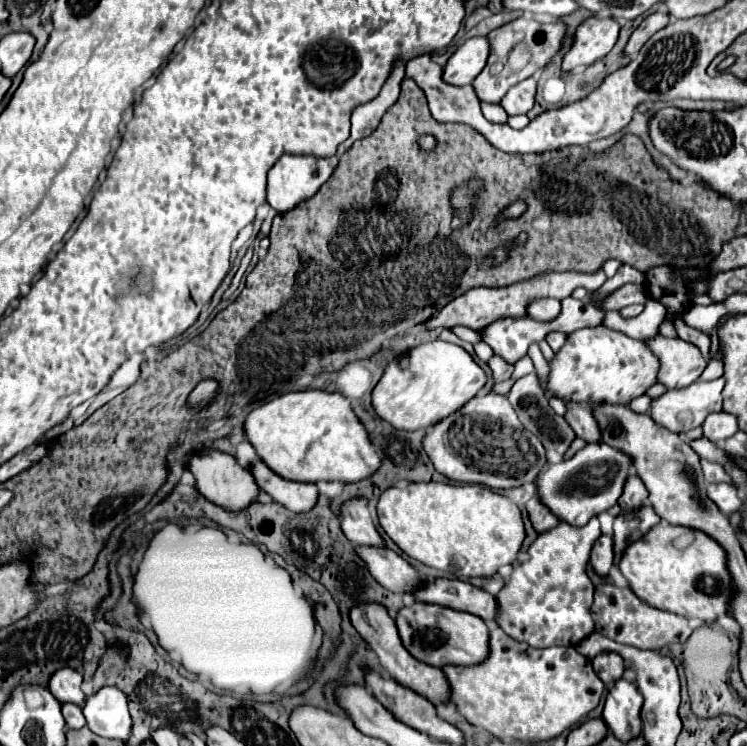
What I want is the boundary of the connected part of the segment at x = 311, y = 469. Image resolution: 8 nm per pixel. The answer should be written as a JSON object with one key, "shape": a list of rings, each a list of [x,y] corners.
{"shape":[[[317,389],[285,393],[255,409],[245,421],[245,433],[267,467],[291,481],[357,483],[381,467],[381,453],[341,393]]]}

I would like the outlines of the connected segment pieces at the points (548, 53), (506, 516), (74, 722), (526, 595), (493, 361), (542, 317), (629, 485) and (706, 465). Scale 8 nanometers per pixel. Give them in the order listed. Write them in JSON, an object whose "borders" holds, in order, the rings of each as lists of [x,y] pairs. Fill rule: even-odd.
{"borders":[[[[519,17],[487,35],[491,43],[491,55],[485,65],[485,69],[477,75],[477,81],[473,81],[475,93],[481,101],[489,103],[499,103],[509,87],[517,85],[519,81],[531,77],[535,71],[543,69],[549,59],[555,55],[555,51],[561,45],[561,39],[565,35],[565,25],[561,21],[555,23],[537,23],[533,19]]],[[[409,483],[405,489],[389,487],[377,503],[377,517],[387,535],[409,557],[447,571],[457,579],[493,577],[499,567],[513,565],[525,539],[525,525],[519,507],[505,495],[491,491],[485,485],[447,483]]],[[[65,703],[65,705],[63,705],[63,717],[65,717],[69,729],[81,729],[81,727],[85,725],[85,717],[83,717],[79,705]]],[[[593,517],[583,527],[573,527],[565,521],[549,533],[541,533],[529,547],[529,563],[515,567],[507,587],[497,595],[499,601],[499,627],[517,641],[525,641],[531,647],[551,645],[579,645],[595,629],[591,617],[593,583],[589,581],[585,567],[593,543],[601,537],[599,519]]],[[[493,355],[487,363],[489,363],[491,371],[493,371],[495,381],[507,381],[511,377],[511,373],[513,373],[513,365],[505,365],[505,361],[501,361],[501,357],[497,357],[497,355]]],[[[537,299],[529,305],[529,315],[537,321],[553,321],[561,313],[561,303],[557,299]]],[[[633,473],[629,477],[629,481],[625,483],[623,495],[619,497],[619,505],[623,511],[635,511],[645,505],[645,499],[647,499],[647,489],[645,489],[643,481]]],[[[703,459],[701,467],[703,467],[703,475],[705,475],[707,481],[727,481],[727,483],[731,483],[731,477],[725,473],[725,469],[721,465]]]]}

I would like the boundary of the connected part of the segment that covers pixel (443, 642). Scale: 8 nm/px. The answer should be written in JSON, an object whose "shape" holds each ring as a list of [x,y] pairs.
{"shape":[[[417,601],[411,607],[403,607],[395,621],[405,649],[427,665],[471,667],[483,663],[489,657],[489,629],[481,617],[473,617],[471,613],[457,613],[449,607]]]}

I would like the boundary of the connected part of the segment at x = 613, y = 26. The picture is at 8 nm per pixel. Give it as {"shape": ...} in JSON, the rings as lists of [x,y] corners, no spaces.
{"shape":[[[589,17],[585,19],[573,37],[571,49],[563,55],[563,69],[571,71],[575,67],[587,67],[603,59],[615,45],[621,25],[611,17]]]}

